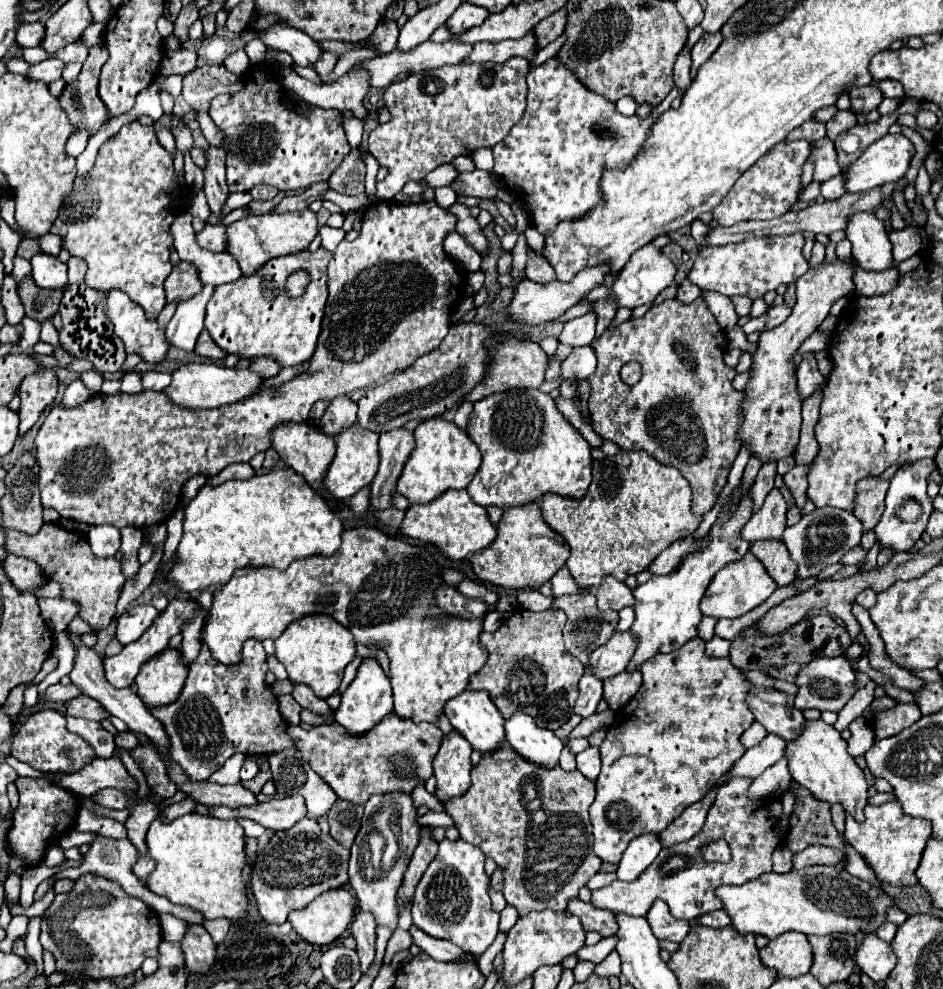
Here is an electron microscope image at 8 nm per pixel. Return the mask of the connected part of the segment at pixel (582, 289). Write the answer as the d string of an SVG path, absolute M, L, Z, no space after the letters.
M584 268L576 280L572 282L550 282L550 284L536 284L528 278L524 278L518 286L516 286L516 292L514 292L514 298L512 298L512 304L508 306L508 316L510 320L518 322L518 324L544 324L544 322L550 322L554 318L558 318L560 314L564 314L570 306L578 304L578 300L590 292L592 288L600 286L604 282L604 274L608 272L608 268Z

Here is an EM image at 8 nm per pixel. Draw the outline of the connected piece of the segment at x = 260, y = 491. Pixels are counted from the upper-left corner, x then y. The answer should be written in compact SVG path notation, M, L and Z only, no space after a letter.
M284 468L284 470L272 470L268 474L256 474L252 476L250 480L232 480L232 482L224 482L220 486L204 486L198 496L186 506L186 520L184 520L184 536L178 544L178 550L176 550L176 556L180 558L178 564L174 564L170 576L168 576L168 584L178 588L180 592L196 592L196 590L206 590L206 588L218 588L218 586L224 586L228 582L228 578L232 578L232 574L238 570L238 568L246 568L246 566L256 566L256 568L278 568L278 570L284 570L286 566L290 566L290 562L298 560L298 558L306 558L306 556L332 556L338 548L340 548L340 536L342 536L342 522L338 520L338 516L332 512L332 508L328 506L328 502L314 490L308 486L308 482L292 472L290 468Z

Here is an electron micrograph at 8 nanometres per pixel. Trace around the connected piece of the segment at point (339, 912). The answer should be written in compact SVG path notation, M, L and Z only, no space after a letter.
M346 888L324 892L308 908L290 912L288 922L294 930L314 946L328 946L336 942L350 926L356 910L356 900Z

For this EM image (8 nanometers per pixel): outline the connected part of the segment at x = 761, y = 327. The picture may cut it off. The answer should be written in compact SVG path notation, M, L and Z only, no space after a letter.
M766 314L758 316L758 318L752 318L744 328L742 328L746 334L750 332L764 332L766 330Z

